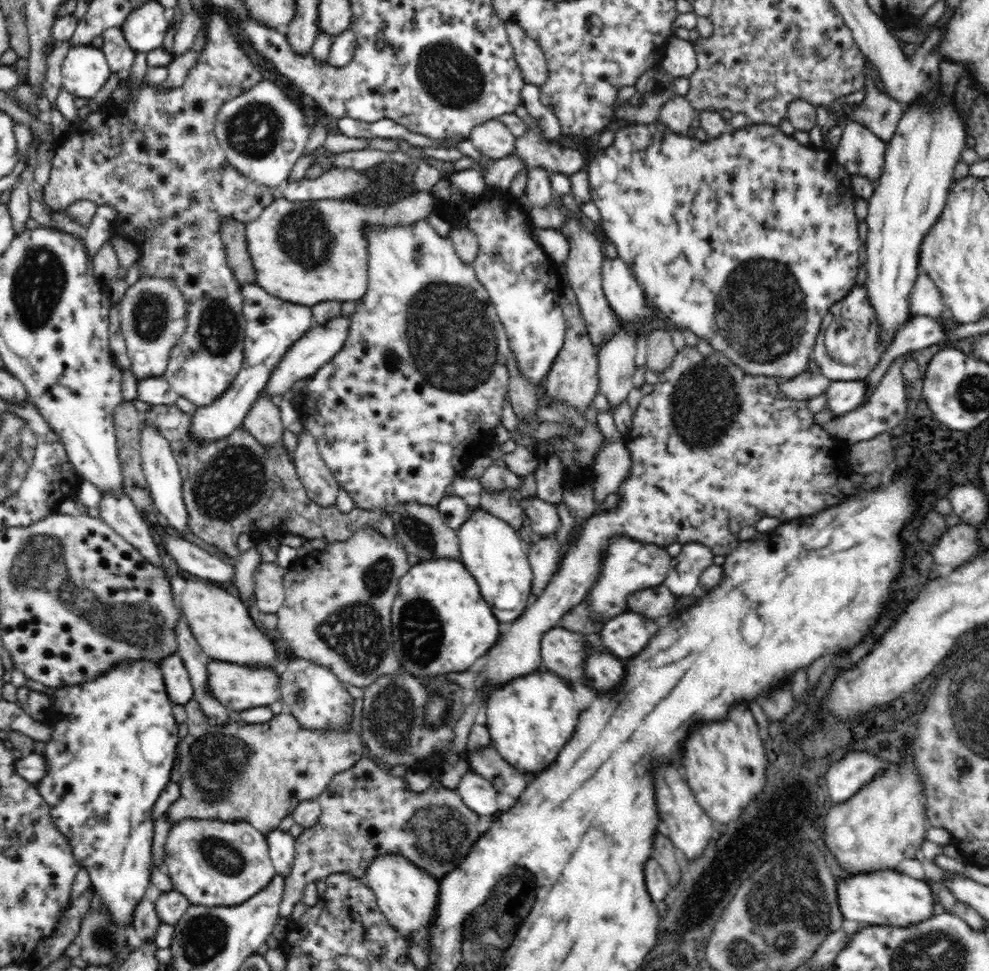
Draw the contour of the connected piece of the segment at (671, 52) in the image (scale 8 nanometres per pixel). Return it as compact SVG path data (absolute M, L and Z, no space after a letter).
M670 36L666 43L666 52L661 66L674 75L674 78L680 76L688 78L698 68L693 43L690 40Z

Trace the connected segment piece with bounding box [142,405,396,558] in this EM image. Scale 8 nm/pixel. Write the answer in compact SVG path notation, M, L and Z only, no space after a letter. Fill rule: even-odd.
M175 405L152 407L142 414L144 426L154 426L171 444L179 462L181 478L183 479L182 494L188 513L188 528L194 539L200 538L204 543L222 550L228 557L240 556L237 548L241 534L256 530L270 531L272 526L286 526L286 530L304 537L305 540L322 539L326 544L335 544L348 540L356 532L373 526L380 535L390 539L396 538L396 525L388 513L378 509L370 511L355 505L351 511L342 513L337 505L320 506L309 500L306 489L298 479L290 453L283 444L265 448L256 438L242 427L236 428L224 440L214 442L199 442L191 435L192 415L184 413Z

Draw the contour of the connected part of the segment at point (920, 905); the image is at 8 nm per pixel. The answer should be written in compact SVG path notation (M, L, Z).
M890 869L856 873L854 876L844 876L838 884L838 907L845 920L907 927L930 920L940 911L932 898L931 887L927 880L914 880L905 873Z

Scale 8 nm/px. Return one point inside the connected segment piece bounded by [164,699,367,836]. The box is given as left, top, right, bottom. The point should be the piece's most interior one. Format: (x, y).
(273, 768)

